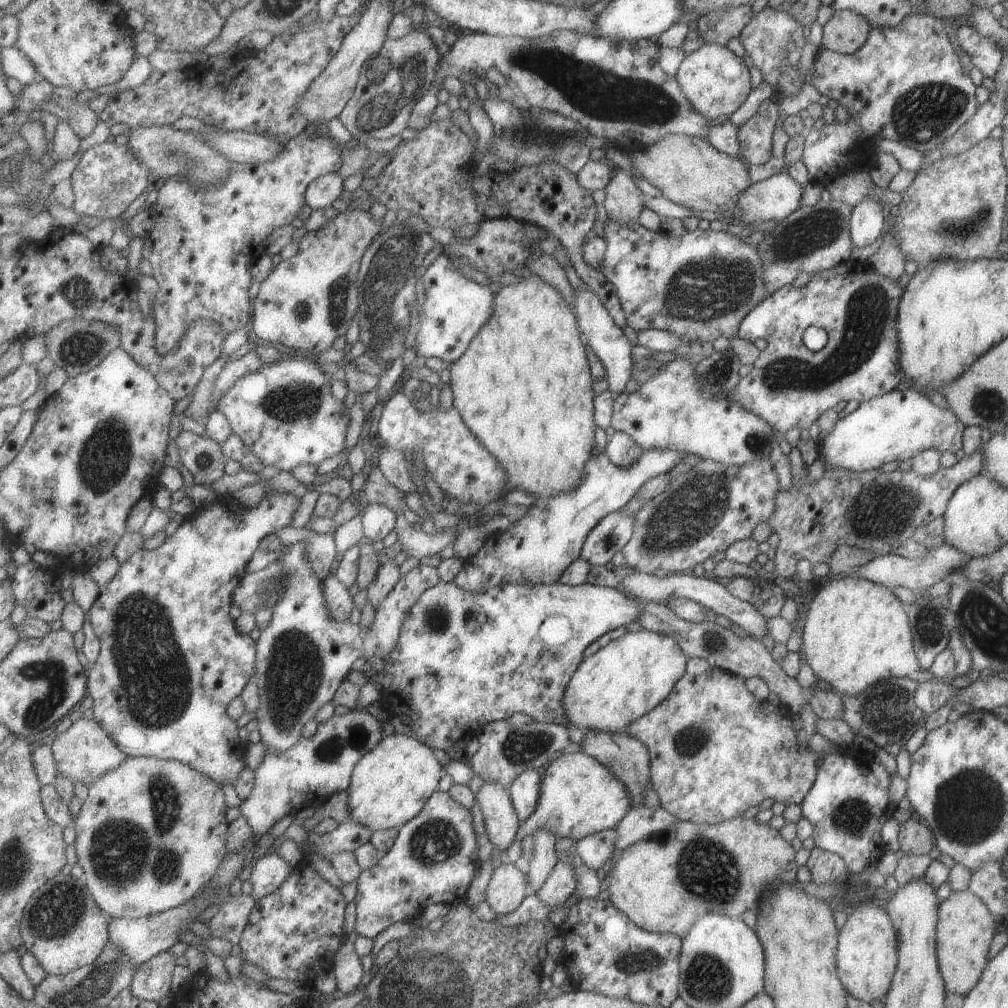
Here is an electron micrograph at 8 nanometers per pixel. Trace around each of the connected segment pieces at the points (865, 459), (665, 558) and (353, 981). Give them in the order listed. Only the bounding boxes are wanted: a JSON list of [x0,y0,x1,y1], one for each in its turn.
[[796,387,964,471],[620,456,779,575],[334,928,363,996]]

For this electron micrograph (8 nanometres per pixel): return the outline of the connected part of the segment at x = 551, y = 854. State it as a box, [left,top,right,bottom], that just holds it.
[528,829,559,892]

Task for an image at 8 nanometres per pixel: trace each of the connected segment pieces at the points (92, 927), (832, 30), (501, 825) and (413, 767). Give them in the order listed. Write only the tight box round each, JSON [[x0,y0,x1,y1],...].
[[22,873,110,975],[819,10,870,54],[475,781,520,853],[348,734,442,833]]

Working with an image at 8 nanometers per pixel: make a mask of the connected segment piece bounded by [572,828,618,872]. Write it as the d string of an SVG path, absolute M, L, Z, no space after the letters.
M615 828L605 829L574 842L572 849L579 854L587 868L596 872L608 858L612 858L617 837Z

